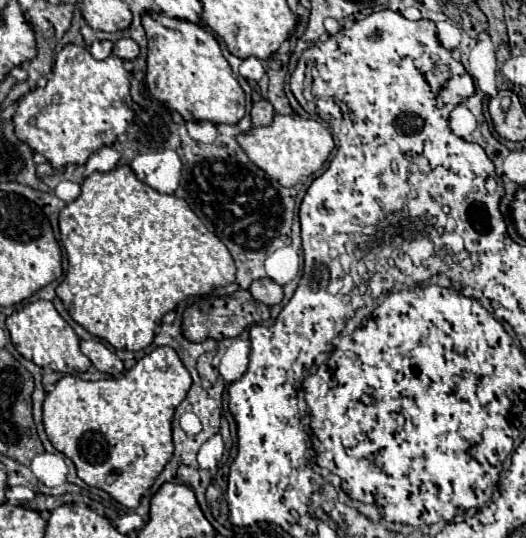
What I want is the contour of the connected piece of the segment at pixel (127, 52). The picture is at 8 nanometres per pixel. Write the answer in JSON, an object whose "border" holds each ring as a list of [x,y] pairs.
{"border":[[[120,38],[112,50],[112,56],[118,56],[122,60],[134,60],[138,54],[140,54],[140,48],[132,38]]]}

